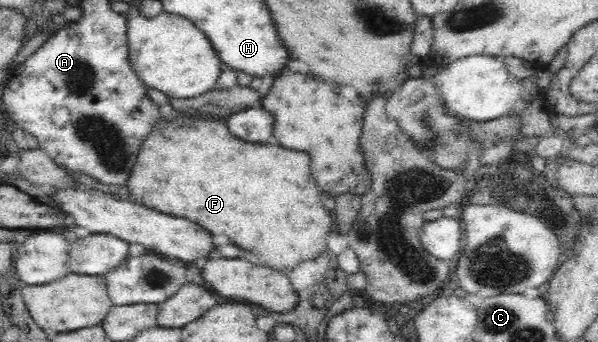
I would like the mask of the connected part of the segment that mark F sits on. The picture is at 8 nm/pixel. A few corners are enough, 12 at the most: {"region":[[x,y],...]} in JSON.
{"region":[[161,117],[126,186],[281,271],[327,254],[310,156]]}

